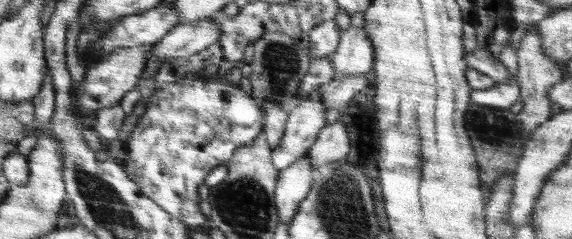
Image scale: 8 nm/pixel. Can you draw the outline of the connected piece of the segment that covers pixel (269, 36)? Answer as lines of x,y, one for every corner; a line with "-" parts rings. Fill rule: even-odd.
268,32
254,41
254,57
252,58
252,94
262,110
265,100
282,106
283,102
296,98
302,78
309,69
310,51
300,48
296,40
282,32

